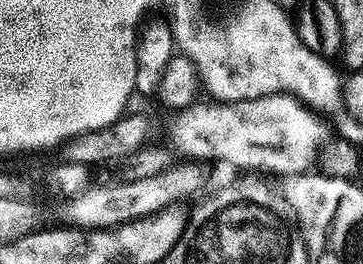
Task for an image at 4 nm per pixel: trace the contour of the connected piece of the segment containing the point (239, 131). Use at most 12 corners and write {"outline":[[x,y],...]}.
{"outline":[[290,95],[181,111],[170,144],[248,174],[311,173],[329,121]]}

